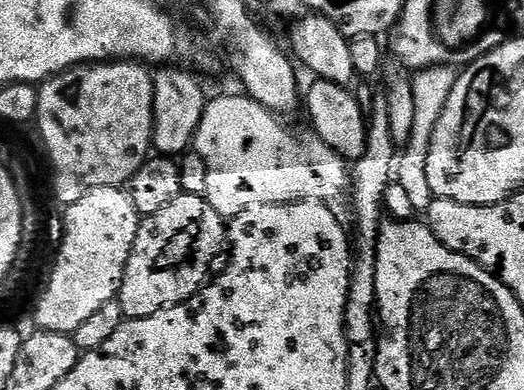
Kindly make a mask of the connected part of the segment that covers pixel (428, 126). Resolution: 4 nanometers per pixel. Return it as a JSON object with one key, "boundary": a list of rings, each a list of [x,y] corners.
{"boundary":[[[452,66],[419,70],[412,79],[412,98],[416,105],[416,118],[412,124],[412,137],[401,148],[396,159],[396,181],[404,185],[414,210],[418,213],[426,212],[430,208],[430,202],[436,198],[432,193],[432,185],[428,185],[428,149],[432,141],[432,133],[436,129],[436,121],[440,121],[440,113],[444,113],[444,105],[448,105],[448,97],[452,97],[452,89],[457,80],[458,75]]]}

